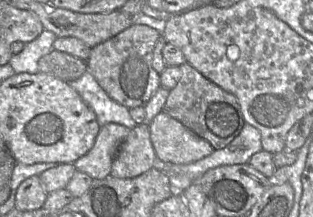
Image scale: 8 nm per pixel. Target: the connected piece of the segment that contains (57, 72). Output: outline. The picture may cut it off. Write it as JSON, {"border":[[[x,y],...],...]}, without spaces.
{"border":[[[53,50],[39,60],[39,71],[70,82],[81,77],[87,70],[87,63],[68,53]]]}

